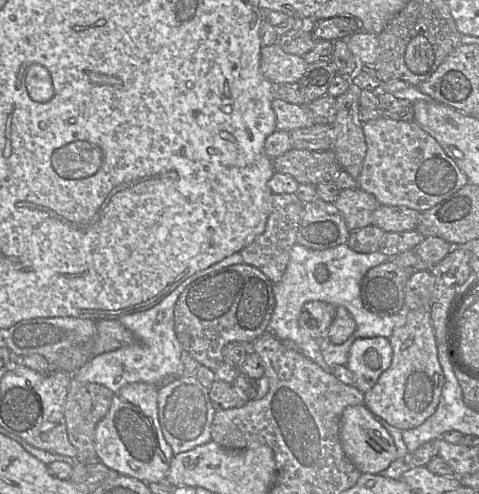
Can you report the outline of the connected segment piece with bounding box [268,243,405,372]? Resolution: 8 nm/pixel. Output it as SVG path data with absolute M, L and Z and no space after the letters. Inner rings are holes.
M295 243L290 261L282 279L273 284L275 308L268 325L268 331L282 342L292 342L305 357L318 364L323 370L331 371L339 365L347 365L349 351L359 338L390 338L395 327L405 323L405 311L386 317L379 317L368 311L361 299L361 281L373 267L390 259L382 252L358 253L347 243L324 250L312 250ZM310 301L322 301L335 307L345 307L356 322L356 330L342 344L336 345L328 339L314 340L299 325L303 305Z

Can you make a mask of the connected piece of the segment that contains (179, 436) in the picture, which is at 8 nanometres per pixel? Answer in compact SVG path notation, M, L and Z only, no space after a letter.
M193 374L166 382L157 390L158 417L163 436L174 454L187 452L212 440L211 427L216 409L204 387Z

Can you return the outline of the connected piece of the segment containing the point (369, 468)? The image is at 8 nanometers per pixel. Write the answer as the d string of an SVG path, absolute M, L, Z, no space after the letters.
M364 404L344 409L340 420L340 439L346 456L361 473L379 474L398 459L392 436Z

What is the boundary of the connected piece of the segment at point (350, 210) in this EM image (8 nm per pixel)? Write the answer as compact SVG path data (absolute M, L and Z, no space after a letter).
M360 187L342 190L334 203L350 232L373 224L373 213L381 205Z

